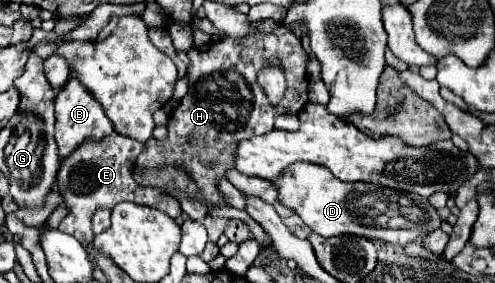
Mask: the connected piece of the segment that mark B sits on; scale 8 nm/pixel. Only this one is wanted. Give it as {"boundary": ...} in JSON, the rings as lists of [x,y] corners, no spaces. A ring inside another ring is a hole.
{"boundary":[[[70,70],[68,82],[58,90],[58,96],[56,96],[56,142],[58,142],[60,160],[66,158],[66,154],[70,154],[70,150],[74,150],[74,146],[82,144],[86,138],[90,136],[102,138],[112,132],[112,122],[106,116],[102,104],[90,94],[86,86],[82,86],[82,82],[76,76],[78,74]]]}

